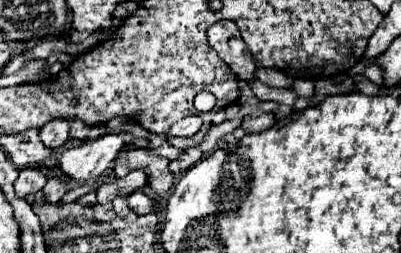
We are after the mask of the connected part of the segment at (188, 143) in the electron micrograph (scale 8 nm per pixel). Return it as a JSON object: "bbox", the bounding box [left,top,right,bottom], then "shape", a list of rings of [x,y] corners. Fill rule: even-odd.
{"bbox":[168,129,206,149],"shape":[[[200,129],[192,137],[168,137],[168,143],[174,145],[174,147],[178,147],[178,149],[190,149],[190,147],[196,147],[202,141],[204,133],[206,133],[206,129]]]}

